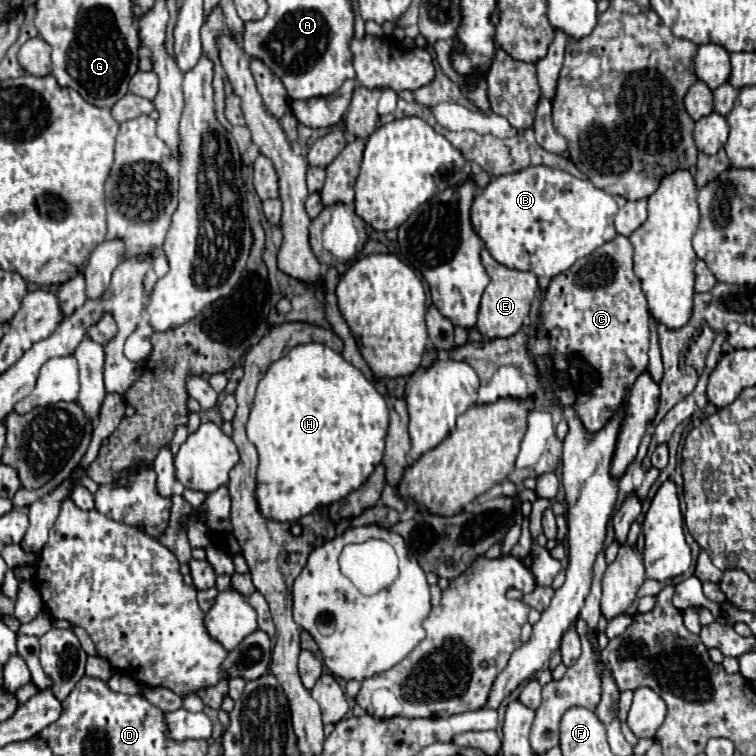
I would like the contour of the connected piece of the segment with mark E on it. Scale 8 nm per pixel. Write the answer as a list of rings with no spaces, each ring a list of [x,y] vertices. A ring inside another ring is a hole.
[[[486,248],[482,250],[482,264],[490,276],[490,284],[482,294],[482,304],[480,304],[476,328],[480,334],[484,334],[488,338],[508,338],[514,332],[518,332],[518,328],[522,328],[522,324],[530,312],[532,300],[538,292],[538,278],[532,272],[512,270],[512,268],[498,264]]]

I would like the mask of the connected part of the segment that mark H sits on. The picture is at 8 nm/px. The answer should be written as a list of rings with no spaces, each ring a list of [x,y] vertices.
[[[310,342],[294,346],[268,368],[258,384],[246,428],[250,442],[260,454],[256,498],[262,516],[280,522],[296,522],[318,506],[346,498],[352,490],[360,488],[382,462],[388,432],[388,404],[374,384],[338,352],[324,344]]]

